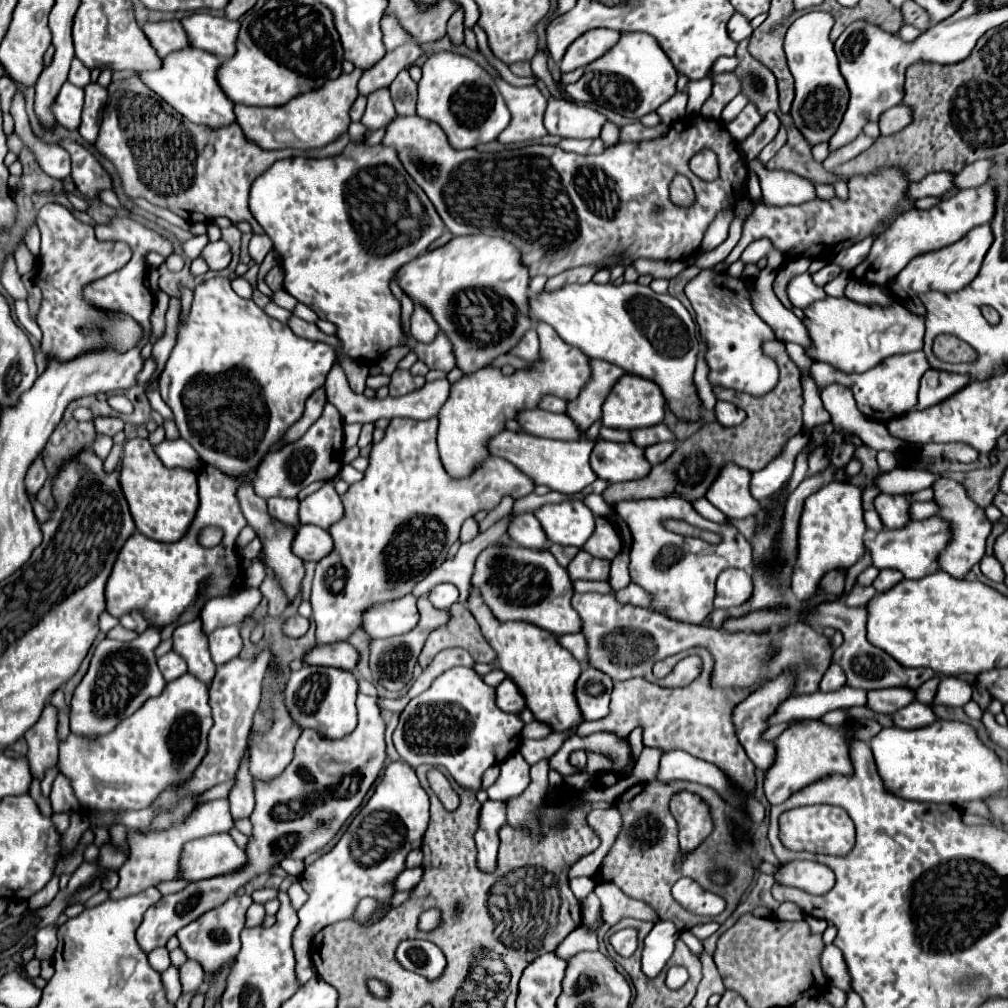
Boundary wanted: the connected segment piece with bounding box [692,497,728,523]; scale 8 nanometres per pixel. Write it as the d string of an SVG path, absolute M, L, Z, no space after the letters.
M706 497L692 501L692 507L694 507L702 517L706 517L706 519L712 519L712 521L718 521L718 523L726 523L726 521L728 521L728 519L724 517L724 513L722 513L720 509L716 509Z

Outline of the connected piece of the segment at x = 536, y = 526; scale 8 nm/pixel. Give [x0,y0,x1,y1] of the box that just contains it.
[506,513,548,549]

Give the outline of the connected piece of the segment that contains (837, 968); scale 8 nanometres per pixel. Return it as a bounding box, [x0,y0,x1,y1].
[822,944,852,991]

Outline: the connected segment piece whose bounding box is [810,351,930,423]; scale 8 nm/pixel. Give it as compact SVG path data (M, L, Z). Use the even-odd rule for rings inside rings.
M914 351L914 353L906 353L906 355L892 355L890 359L884 359L878 367L862 373L862 375L838 375L838 371L834 371L832 367L826 367L826 363L812 363L810 367L810 377L814 379L818 393L832 385L844 385L846 389L852 391L854 401L858 411L878 423L886 423L898 415L908 413L916 399L918 399L918 387L920 387L920 379L922 375L930 369L930 363L924 355L924 351Z

